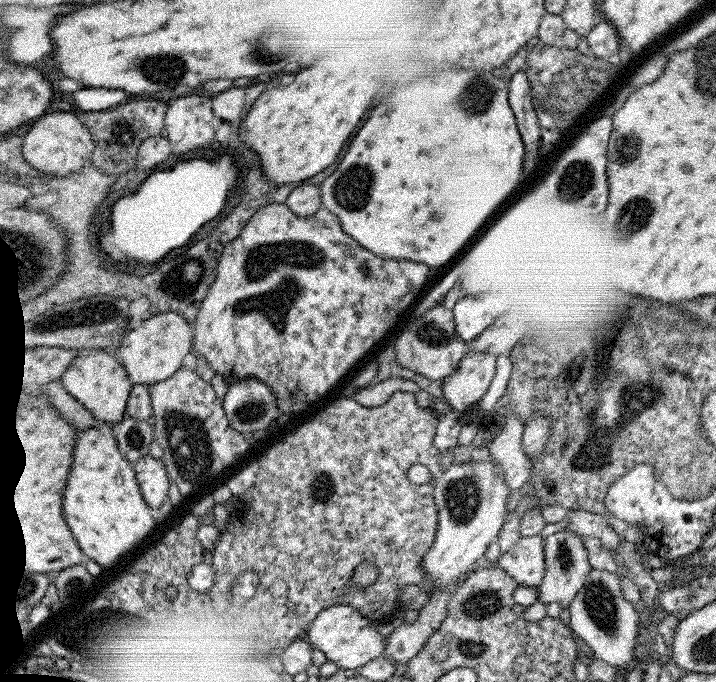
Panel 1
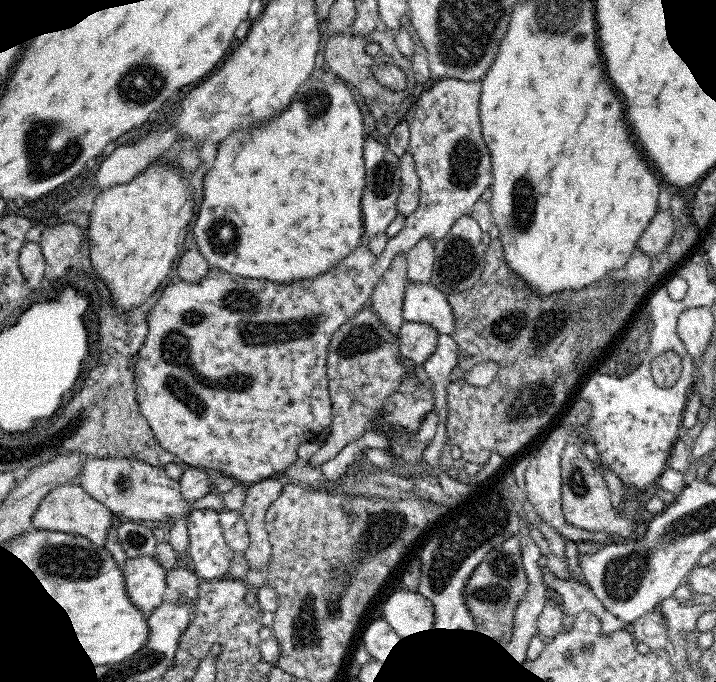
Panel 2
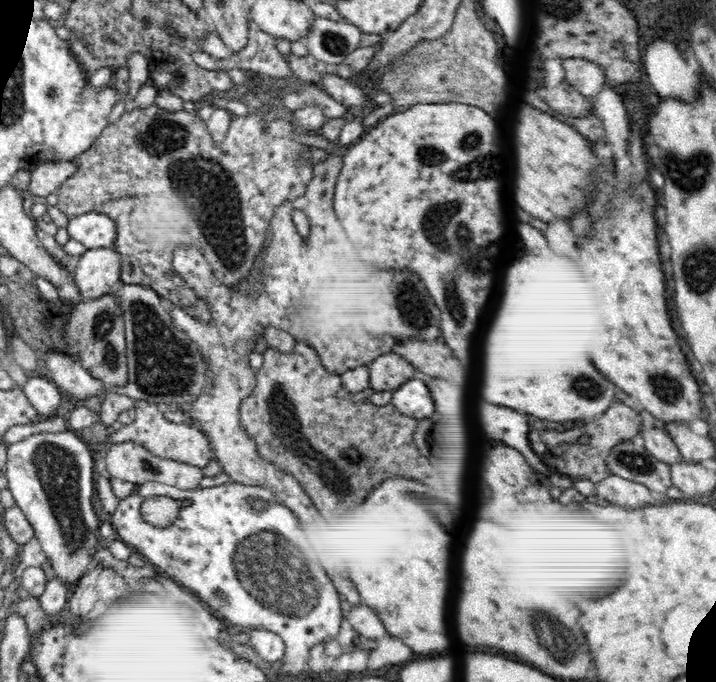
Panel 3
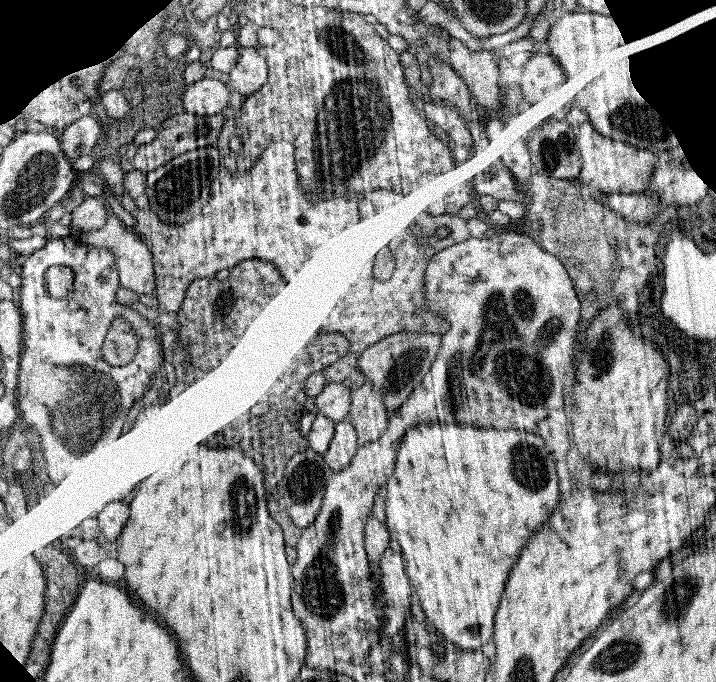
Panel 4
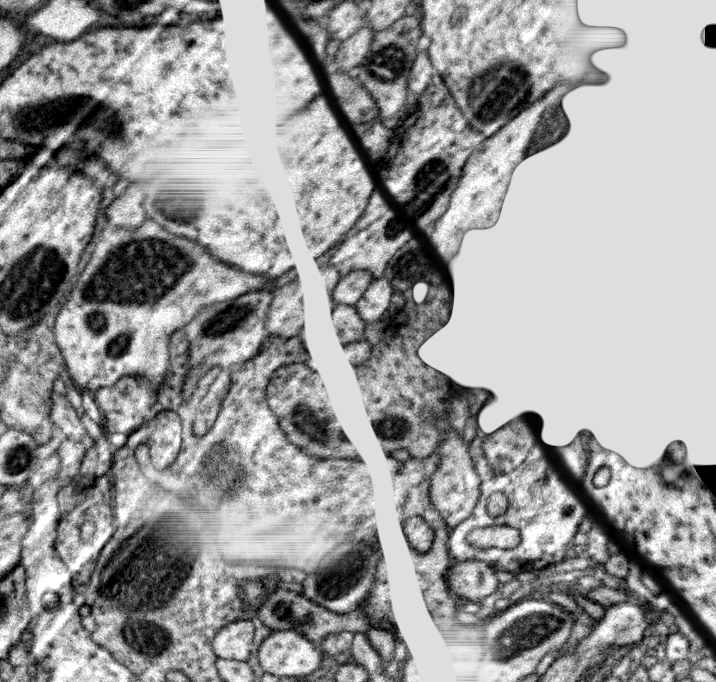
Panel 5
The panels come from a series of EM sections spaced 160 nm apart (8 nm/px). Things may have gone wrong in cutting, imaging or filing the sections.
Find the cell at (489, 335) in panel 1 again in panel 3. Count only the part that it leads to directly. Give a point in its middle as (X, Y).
(387, 373)

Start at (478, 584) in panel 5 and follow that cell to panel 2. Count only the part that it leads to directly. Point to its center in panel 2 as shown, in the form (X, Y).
(586, 502)

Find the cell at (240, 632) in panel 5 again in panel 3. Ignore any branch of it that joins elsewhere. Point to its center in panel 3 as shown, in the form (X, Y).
(91, 230)

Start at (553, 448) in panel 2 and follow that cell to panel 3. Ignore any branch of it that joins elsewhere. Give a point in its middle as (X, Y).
(167, 439)

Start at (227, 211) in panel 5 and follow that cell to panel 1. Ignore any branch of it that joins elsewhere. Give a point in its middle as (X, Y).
(417, 182)

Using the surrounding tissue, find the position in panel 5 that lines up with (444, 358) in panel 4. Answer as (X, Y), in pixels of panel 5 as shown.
(211, 309)

